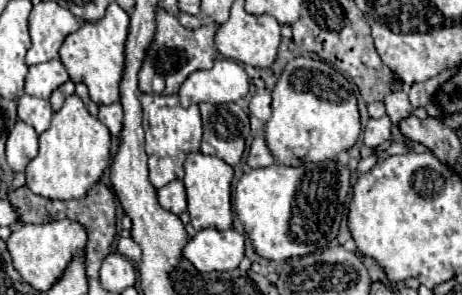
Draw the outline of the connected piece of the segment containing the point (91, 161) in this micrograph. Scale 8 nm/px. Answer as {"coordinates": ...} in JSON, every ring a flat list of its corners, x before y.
{"coordinates":[[73,94,65,100,63,108,53,114,51,126,39,136,39,152,25,170,27,186,45,198,83,198,109,166,109,146,109,128,99,122,97,116,89,114,81,98]]}

